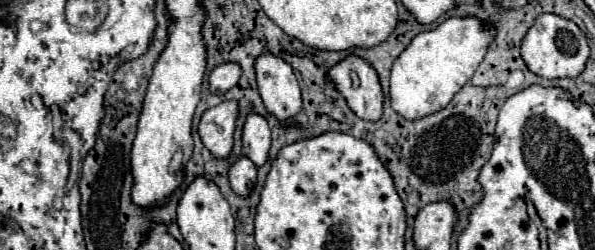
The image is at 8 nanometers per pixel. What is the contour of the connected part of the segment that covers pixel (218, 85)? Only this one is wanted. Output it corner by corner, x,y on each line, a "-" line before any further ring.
219,65
209,75
209,91
213,95
223,95
239,81
239,77
241,69
237,69
237,65

